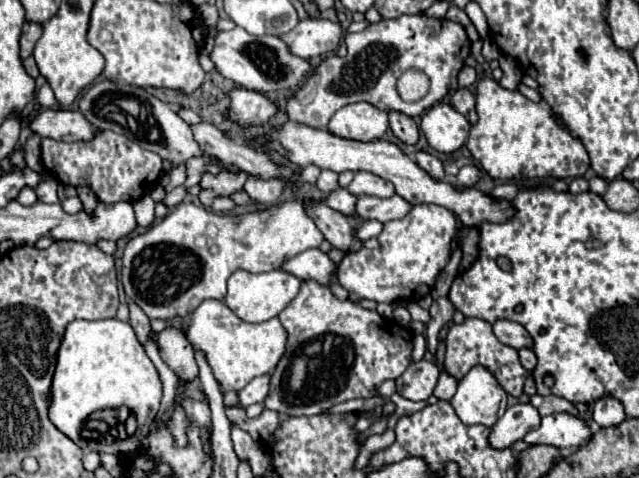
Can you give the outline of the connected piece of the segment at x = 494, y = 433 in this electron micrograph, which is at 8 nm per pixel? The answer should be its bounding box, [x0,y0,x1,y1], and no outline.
[489,403,541,449]

